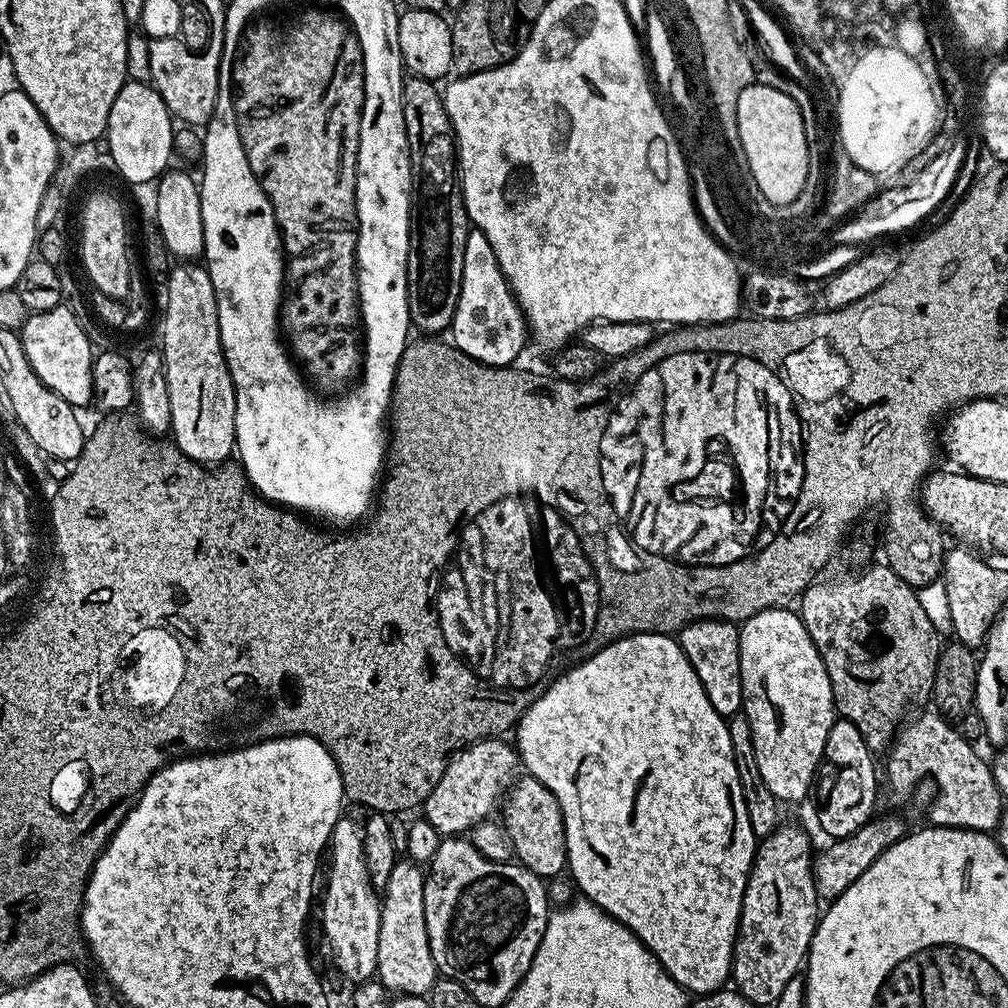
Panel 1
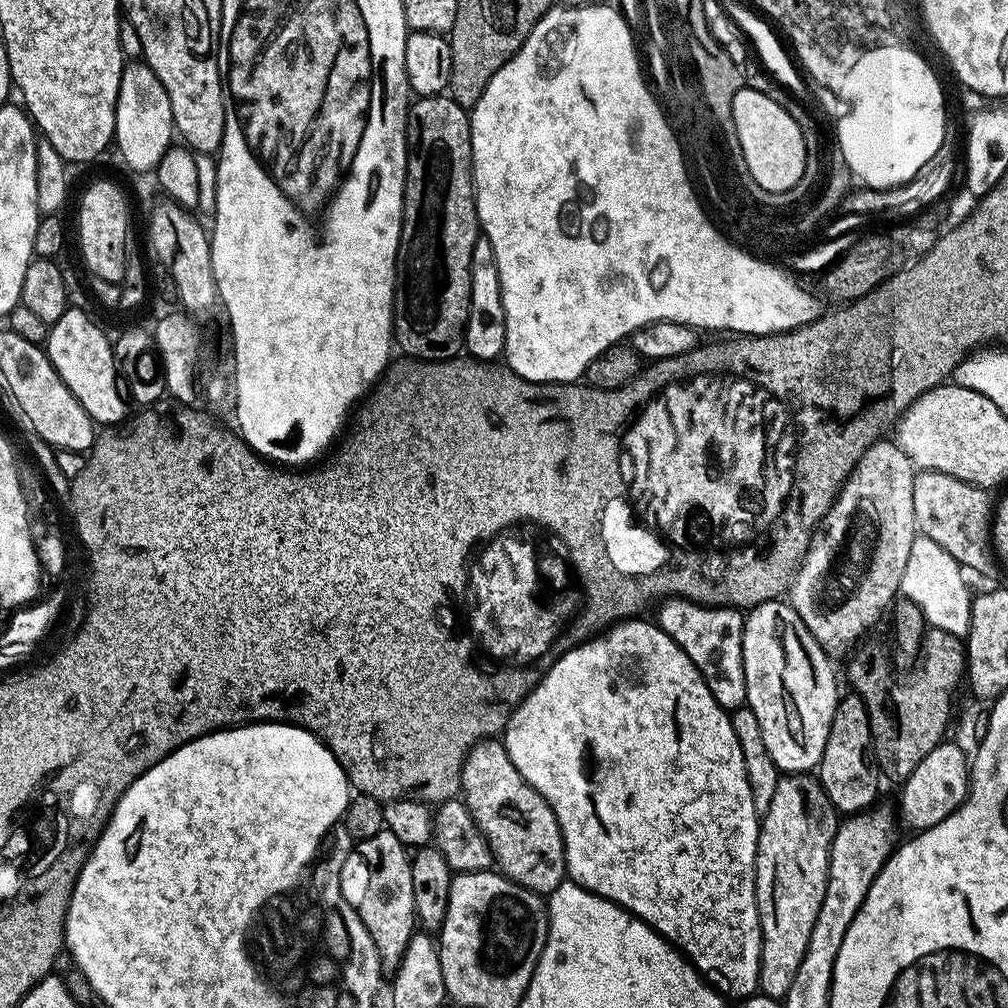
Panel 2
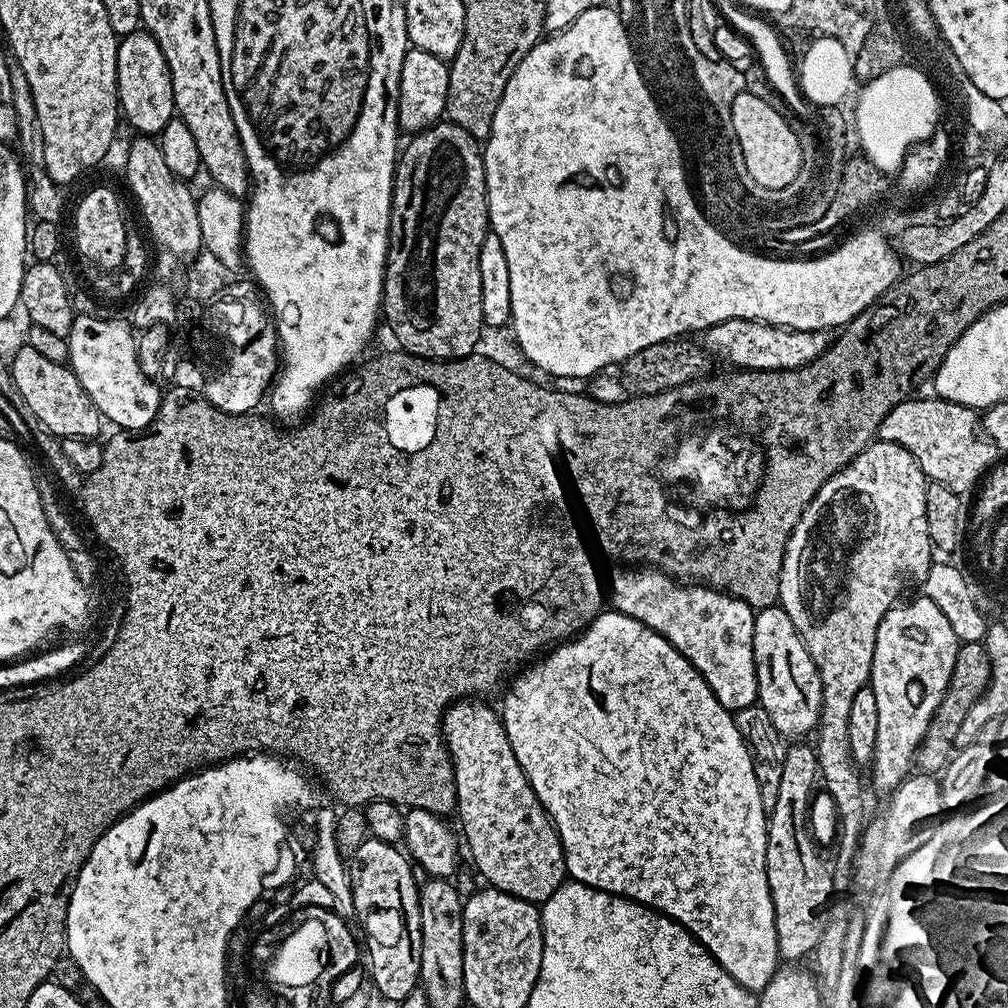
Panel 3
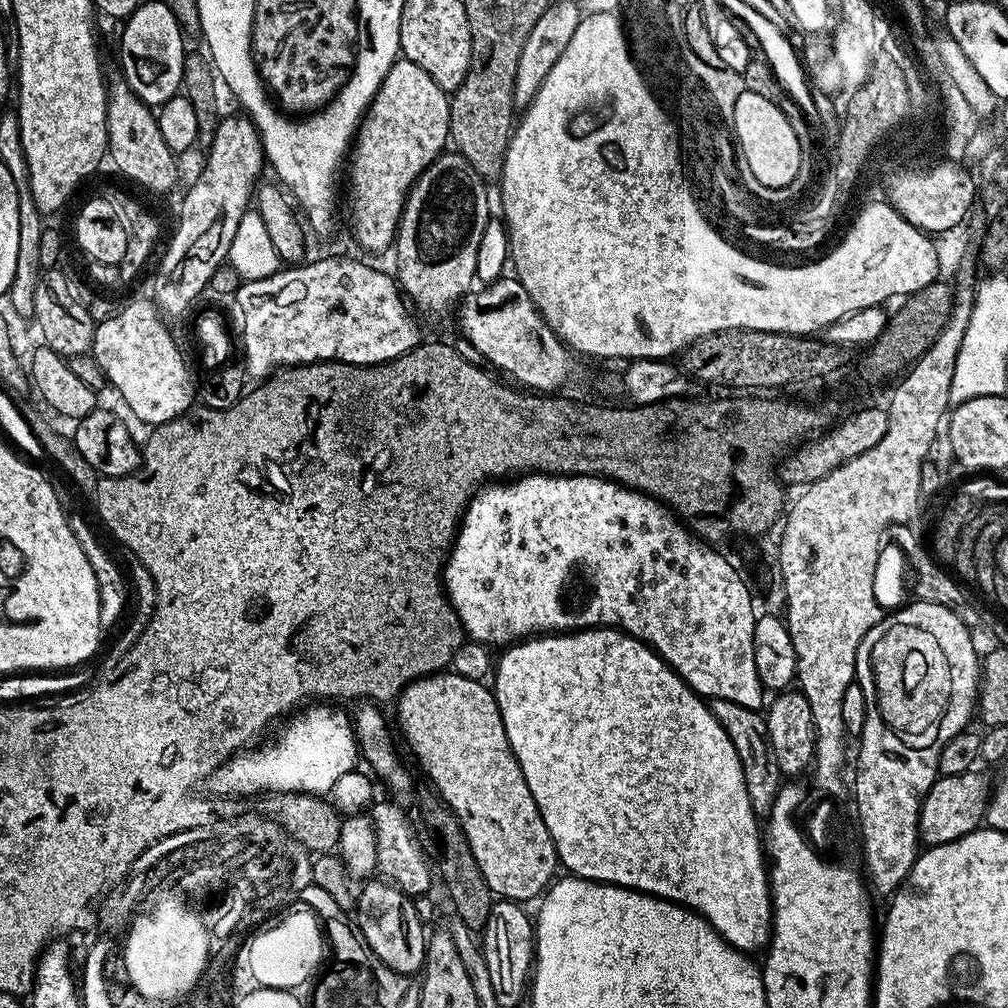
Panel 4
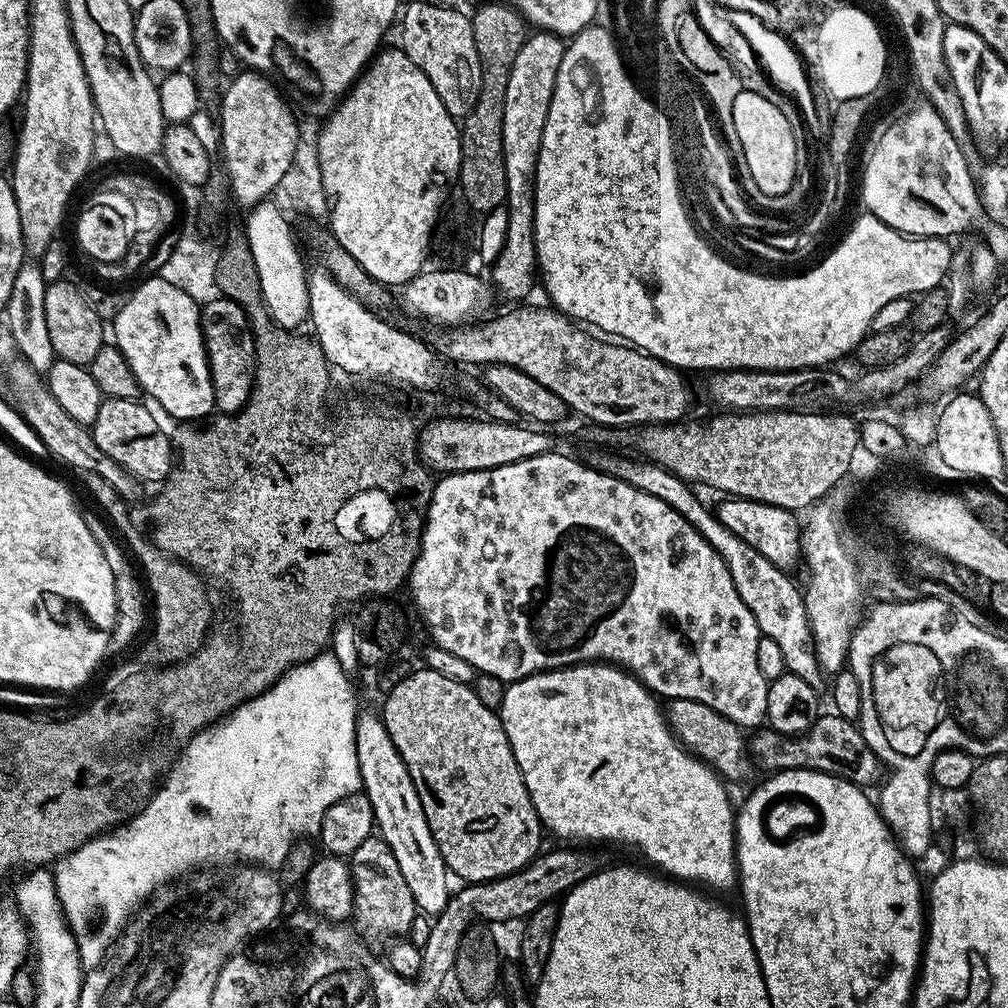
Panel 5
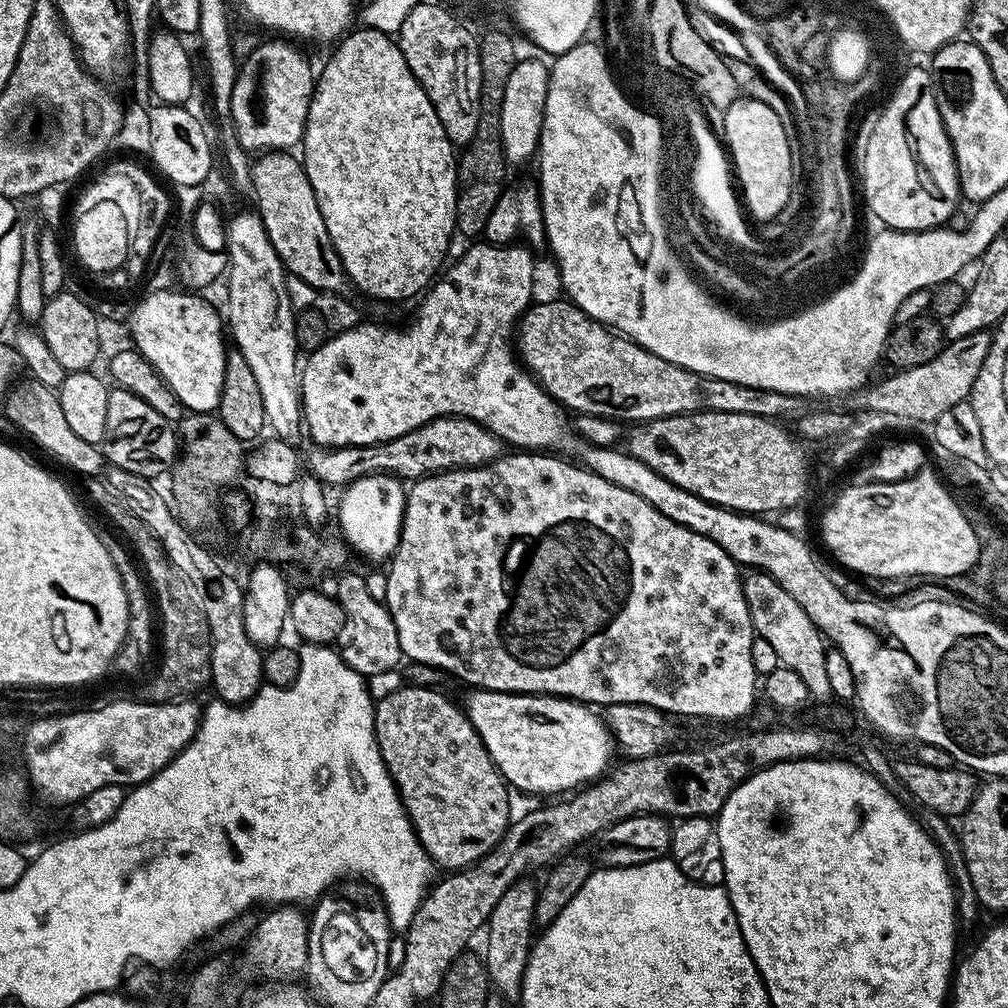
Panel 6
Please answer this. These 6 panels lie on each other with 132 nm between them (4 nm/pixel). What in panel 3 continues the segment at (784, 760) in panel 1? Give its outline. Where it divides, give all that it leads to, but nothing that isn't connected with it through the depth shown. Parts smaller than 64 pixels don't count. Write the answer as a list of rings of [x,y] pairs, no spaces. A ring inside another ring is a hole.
[[[773,606],[756,612],[754,622],[754,666],[758,678],[758,703],[770,714],[770,722],[784,738],[804,738],[820,723],[822,682],[814,658],[806,650],[794,622],[783,608]]]

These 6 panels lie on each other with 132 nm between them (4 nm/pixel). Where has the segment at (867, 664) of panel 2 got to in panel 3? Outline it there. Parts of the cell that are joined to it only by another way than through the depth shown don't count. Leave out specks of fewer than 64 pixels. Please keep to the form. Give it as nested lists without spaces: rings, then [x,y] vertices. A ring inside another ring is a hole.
[[[970,641],[961,643],[954,670],[950,674],[950,682],[930,726],[926,730],[924,740],[920,744],[920,749],[916,751],[914,761],[915,767],[924,774],[940,774],[944,771],[950,759],[950,753],[953,751],[952,739],[958,732],[958,726],[970,711],[970,706],[978,701],[988,686],[991,678],[991,664],[988,661],[983,643]]]

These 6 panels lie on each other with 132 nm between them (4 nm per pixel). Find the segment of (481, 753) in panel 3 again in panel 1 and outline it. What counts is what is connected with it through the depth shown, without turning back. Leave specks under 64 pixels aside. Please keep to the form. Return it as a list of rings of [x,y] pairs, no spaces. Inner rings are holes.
[[[525,775],[508,789],[502,804],[502,812],[503,808],[502,823],[510,836],[515,859],[541,878],[556,876],[560,871],[563,873],[568,862],[568,851],[562,810],[554,794],[550,794],[550,790],[542,786],[542,782]]]

